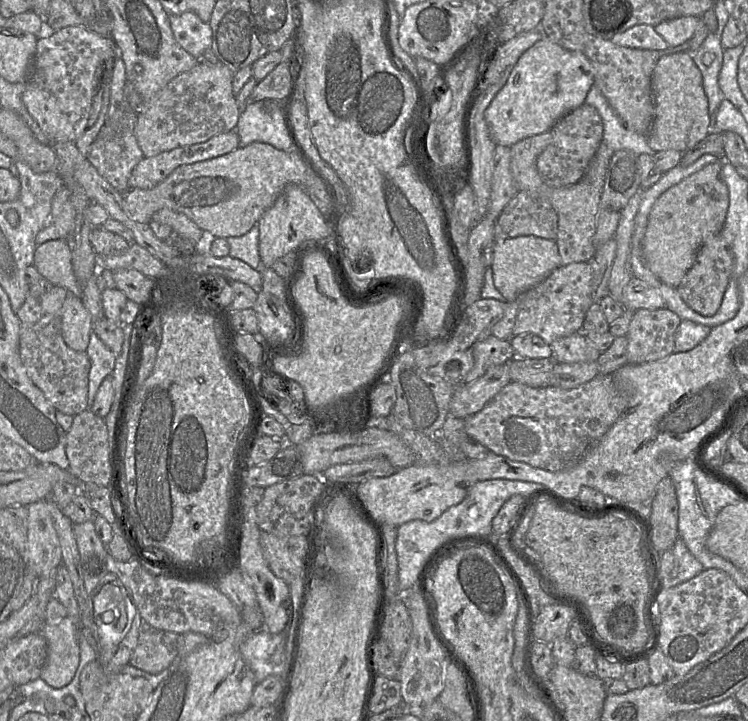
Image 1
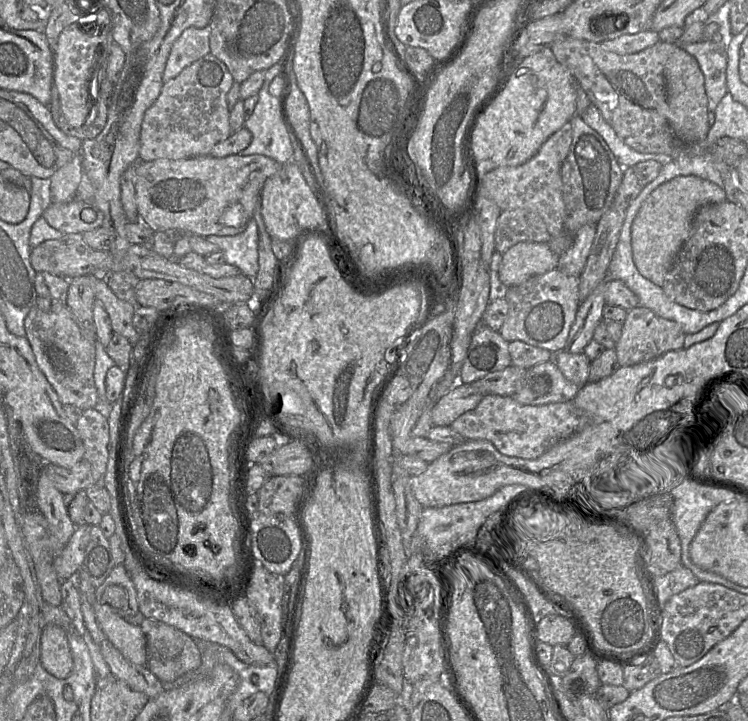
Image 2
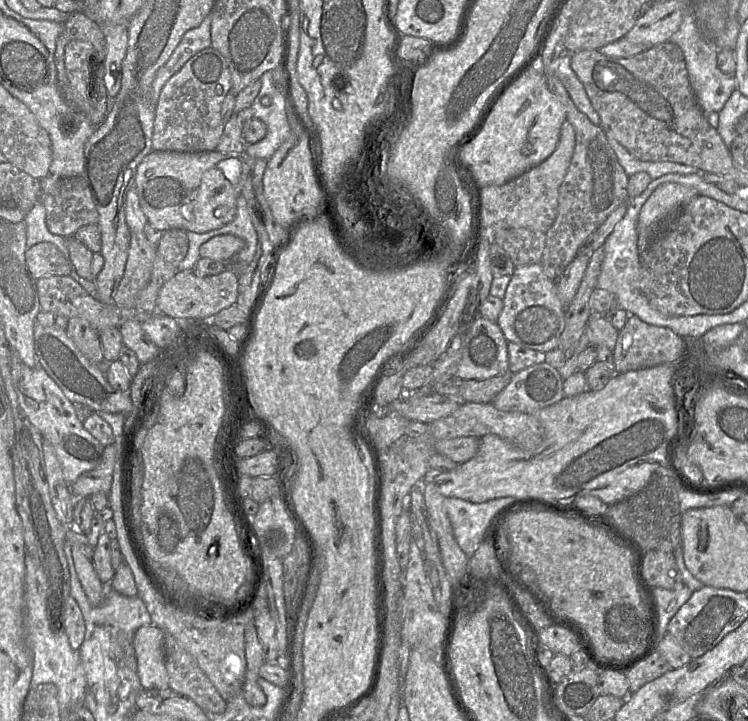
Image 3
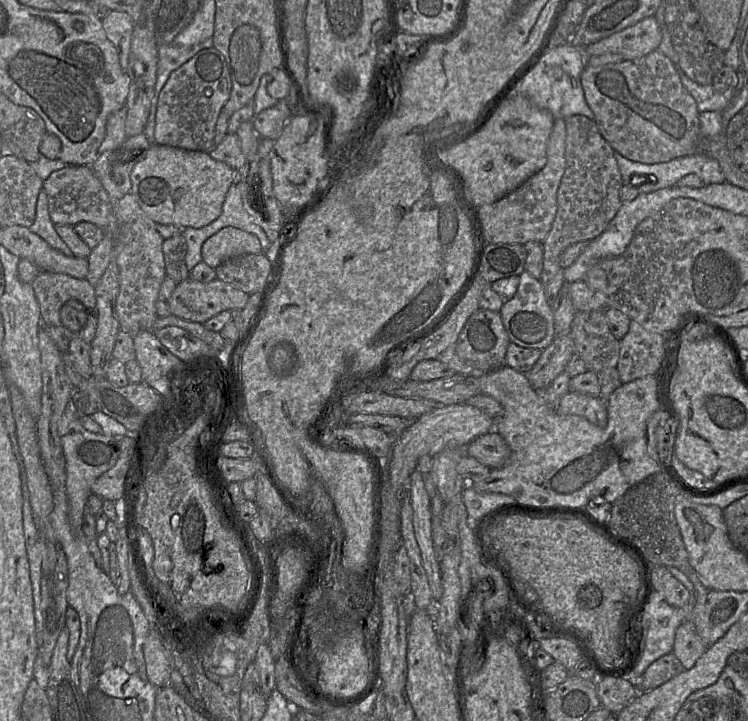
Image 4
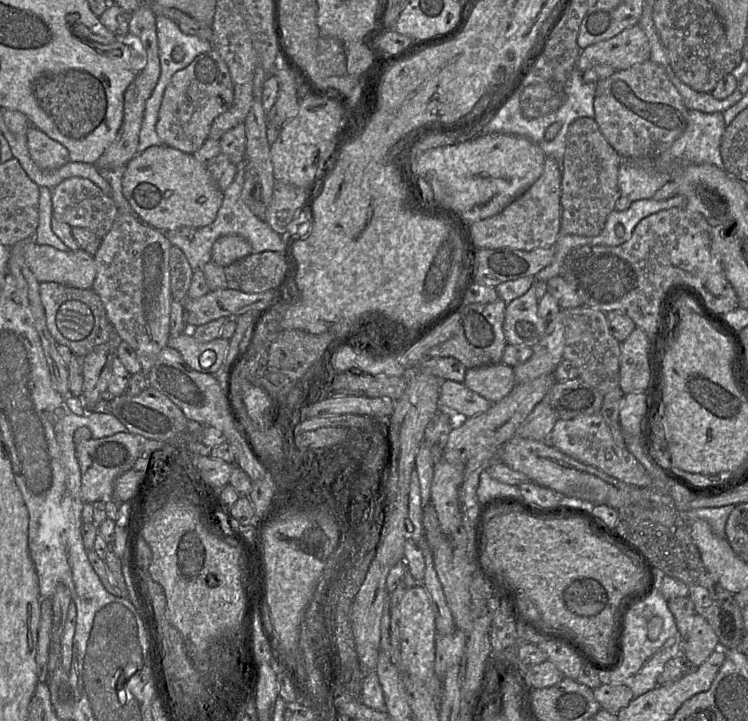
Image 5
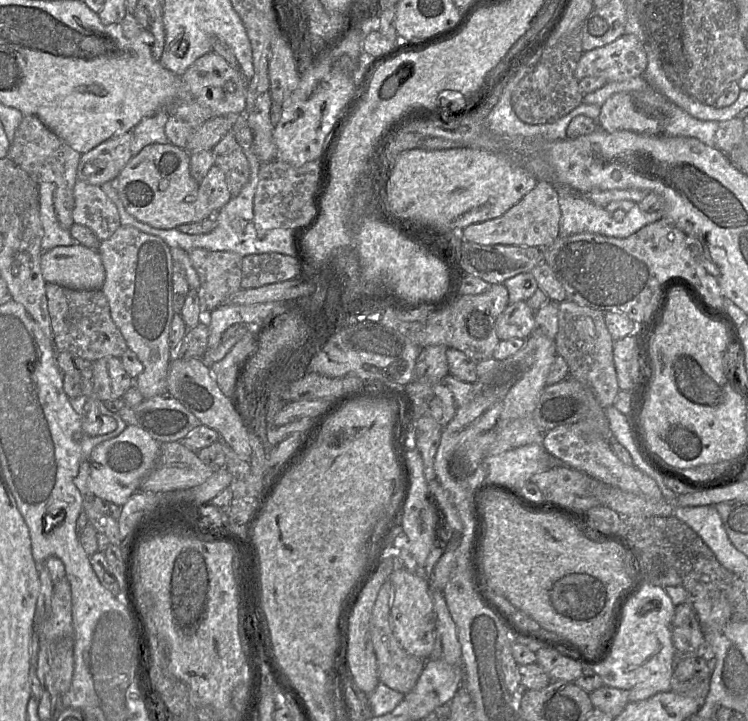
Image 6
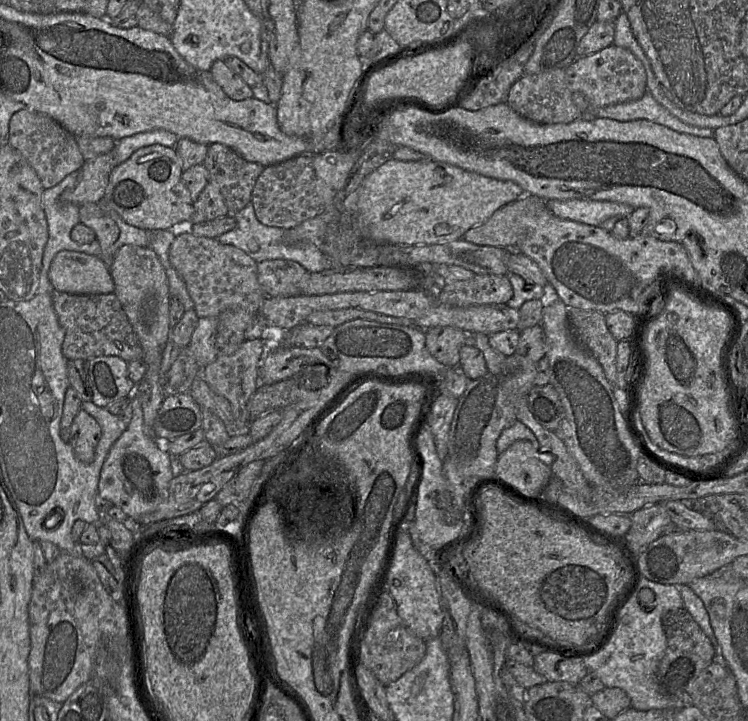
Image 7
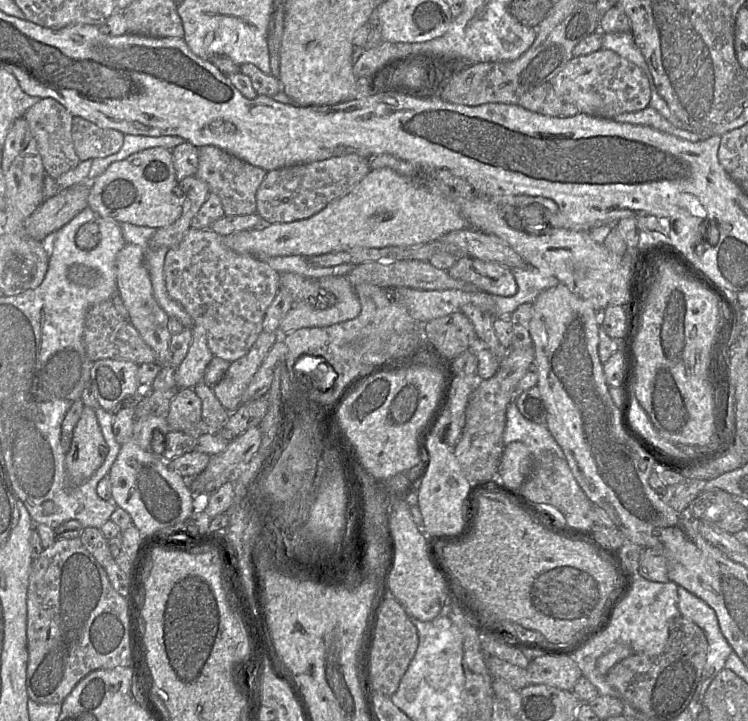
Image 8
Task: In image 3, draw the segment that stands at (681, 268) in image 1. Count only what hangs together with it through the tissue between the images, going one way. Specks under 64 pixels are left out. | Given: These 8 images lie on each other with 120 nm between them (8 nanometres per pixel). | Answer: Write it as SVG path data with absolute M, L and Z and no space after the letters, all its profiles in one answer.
M670 182L657 187L639 213L639 254L648 247L659 224L697 196L699 194L695 189L679 183Z

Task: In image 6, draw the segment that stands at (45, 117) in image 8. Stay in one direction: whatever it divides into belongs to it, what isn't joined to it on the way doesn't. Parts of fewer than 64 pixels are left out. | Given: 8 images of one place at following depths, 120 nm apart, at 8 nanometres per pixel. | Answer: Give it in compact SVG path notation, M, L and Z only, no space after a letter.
M24 115L15 130L14 139L7 154L7 158L27 172L38 184L50 182L55 185L54 209L60 225L65 229L70 229L74 224L72 218L75 204L74 186L81 156L81 153L62 141L37 117Z

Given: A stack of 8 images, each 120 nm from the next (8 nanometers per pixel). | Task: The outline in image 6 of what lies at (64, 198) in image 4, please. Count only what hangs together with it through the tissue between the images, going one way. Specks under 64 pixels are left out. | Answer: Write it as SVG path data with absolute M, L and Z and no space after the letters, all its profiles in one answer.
M77 180L74 186L73 222L88 227L100 241L121 226L118 209L100 186Z

